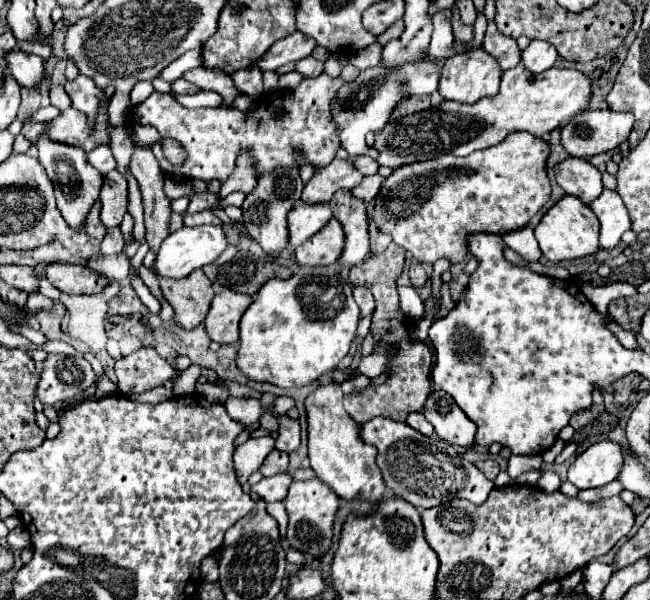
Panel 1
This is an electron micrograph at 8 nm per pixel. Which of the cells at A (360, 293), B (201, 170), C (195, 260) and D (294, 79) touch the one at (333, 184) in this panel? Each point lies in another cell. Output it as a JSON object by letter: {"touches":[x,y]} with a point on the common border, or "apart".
{"A":"apart","B":{"touches":[325,164]},"C":"apart","D":"apart"}

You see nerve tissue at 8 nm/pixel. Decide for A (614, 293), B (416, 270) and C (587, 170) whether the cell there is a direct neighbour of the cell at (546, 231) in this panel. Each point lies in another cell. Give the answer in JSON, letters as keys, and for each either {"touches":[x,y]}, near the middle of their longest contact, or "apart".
{"A":"apart","B":"apart","C":{"touches":[578,198]}}

